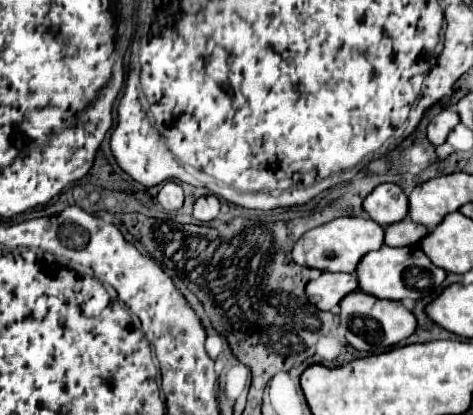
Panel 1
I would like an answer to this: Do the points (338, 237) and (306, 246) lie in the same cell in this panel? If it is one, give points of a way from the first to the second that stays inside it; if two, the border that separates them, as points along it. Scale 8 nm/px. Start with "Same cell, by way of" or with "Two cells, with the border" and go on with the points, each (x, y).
Same cell, by way of (320, 233)

